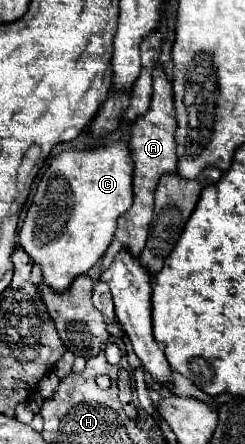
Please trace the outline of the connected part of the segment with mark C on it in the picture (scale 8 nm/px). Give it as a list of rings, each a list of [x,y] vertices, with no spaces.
[[[118,141],[112,143],[110,147],[98,147],[90,151],[78,149],[62,151],[58,157],[52,159],[52,163],[48,165],[38,183],[36,195],[32,199],[32,205],[28,207],[26,219],[18,233],[20,247],[30,255],[30,259],[36,265],[40,265],[42,281],[48,287],[52,287],[54,293],[64,293],[76,277],[88,273],[88,269],[94,267],[96,261],[106,253],[116,231],[116,219],[122,213],[126,213],[130,205],[132,205],[132,159],[126,143]]]

